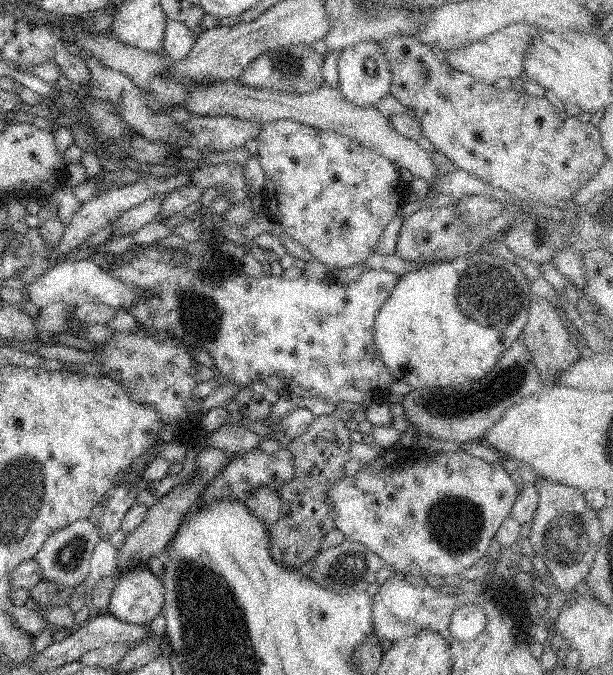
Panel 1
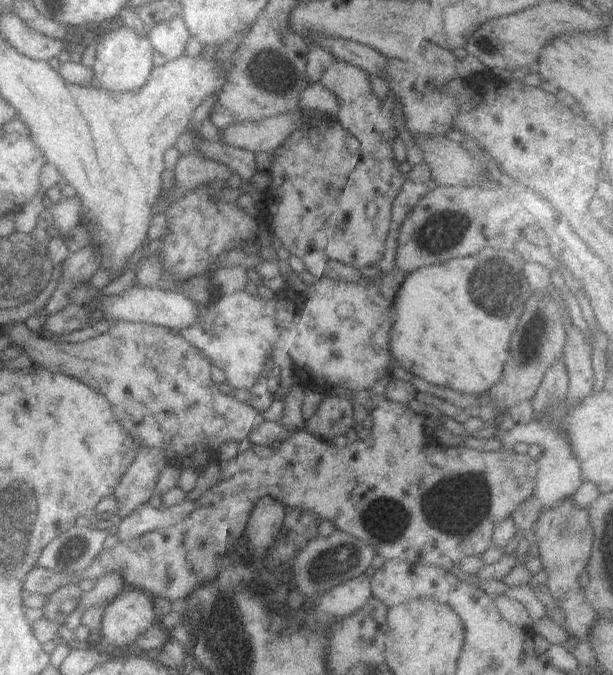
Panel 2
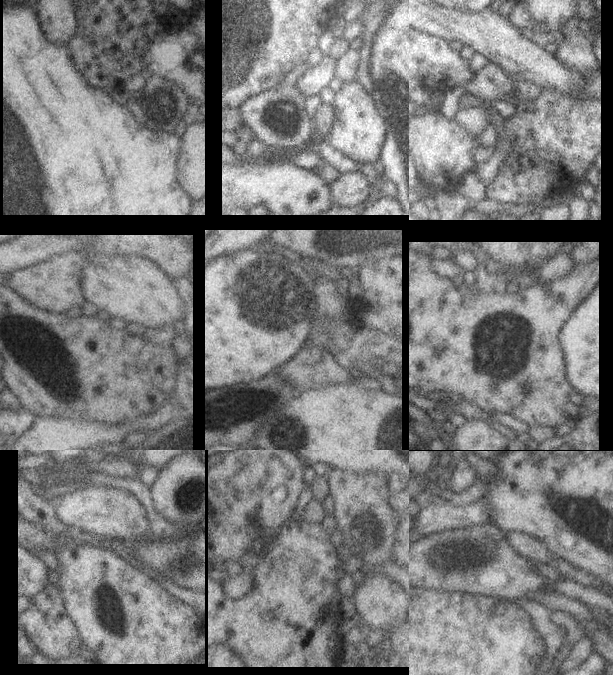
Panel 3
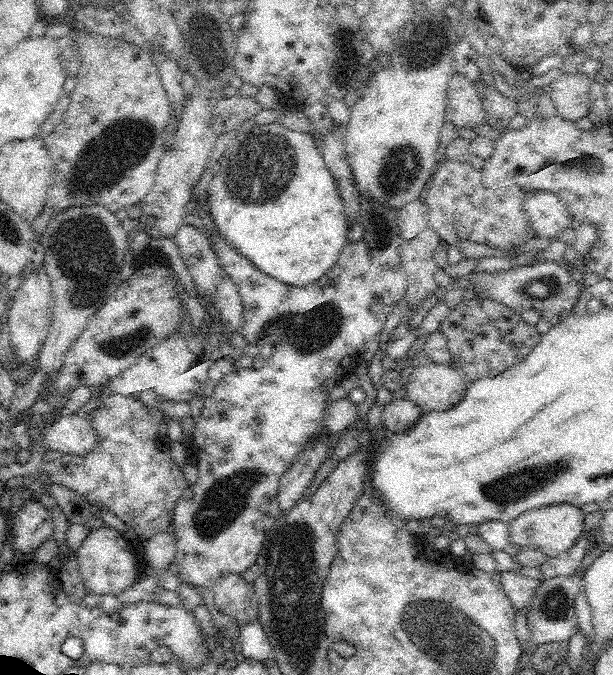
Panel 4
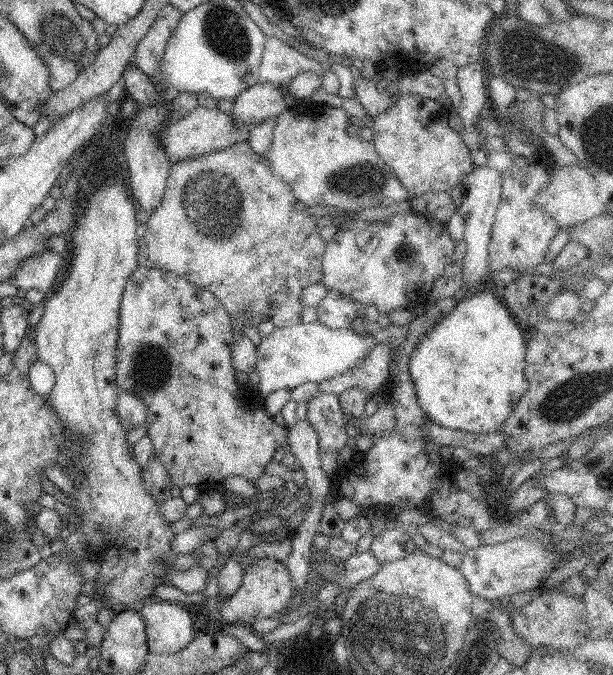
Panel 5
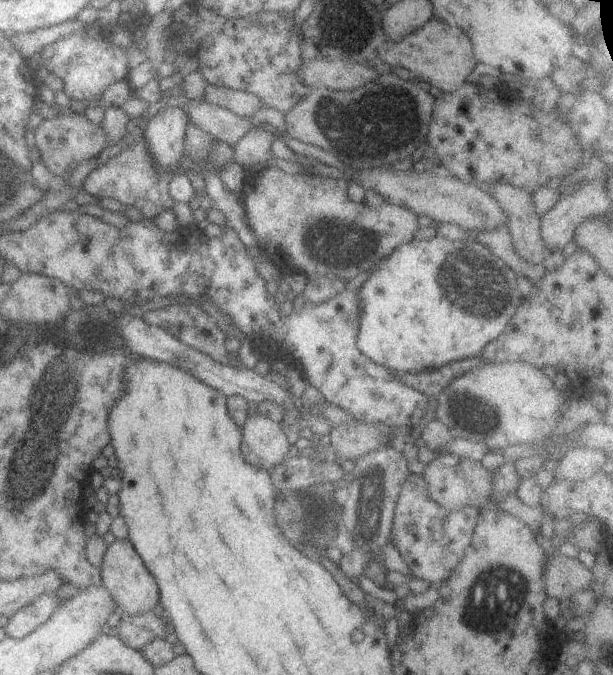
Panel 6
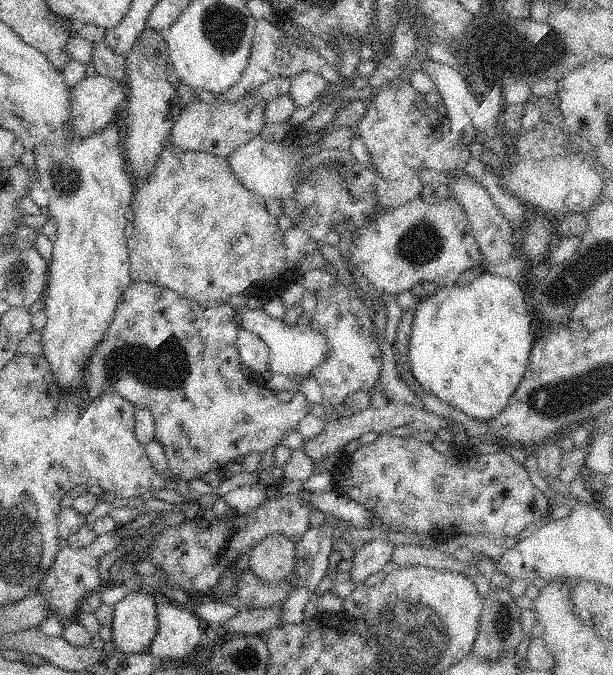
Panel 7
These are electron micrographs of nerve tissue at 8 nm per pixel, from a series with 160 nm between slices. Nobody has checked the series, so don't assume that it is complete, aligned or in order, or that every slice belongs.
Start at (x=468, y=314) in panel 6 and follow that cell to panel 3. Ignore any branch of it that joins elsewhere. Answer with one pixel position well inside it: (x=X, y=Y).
(x=241, y=317)

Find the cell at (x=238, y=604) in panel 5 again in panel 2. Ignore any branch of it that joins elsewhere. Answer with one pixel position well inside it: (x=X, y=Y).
(x=268, y=517)

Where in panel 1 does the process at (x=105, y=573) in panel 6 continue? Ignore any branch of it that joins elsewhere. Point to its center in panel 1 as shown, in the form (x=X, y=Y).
(x=137, y=597)

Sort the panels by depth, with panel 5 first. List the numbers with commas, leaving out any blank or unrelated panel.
5, 7, 2, 1, 3, 4, 6

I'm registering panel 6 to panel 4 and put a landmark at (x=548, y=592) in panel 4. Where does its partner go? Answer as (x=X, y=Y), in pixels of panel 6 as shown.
(x=69, y=589)

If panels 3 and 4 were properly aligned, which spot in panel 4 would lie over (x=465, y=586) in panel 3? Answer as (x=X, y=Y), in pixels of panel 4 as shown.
(x=320, y=583)

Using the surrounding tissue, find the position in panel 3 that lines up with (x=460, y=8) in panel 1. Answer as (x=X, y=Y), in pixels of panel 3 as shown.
(x=39, y=242)

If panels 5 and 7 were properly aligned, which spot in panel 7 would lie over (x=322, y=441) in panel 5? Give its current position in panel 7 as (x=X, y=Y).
(x=331, y=432)

